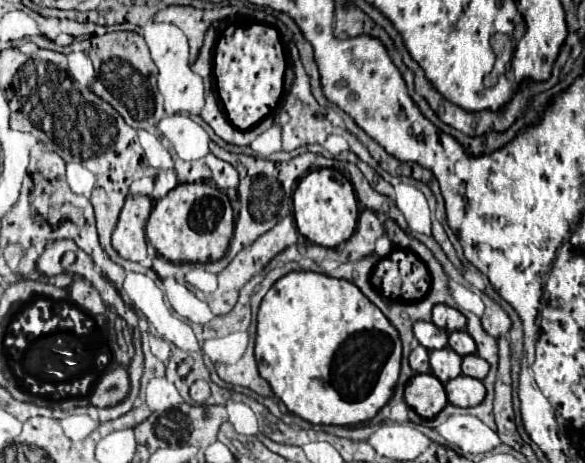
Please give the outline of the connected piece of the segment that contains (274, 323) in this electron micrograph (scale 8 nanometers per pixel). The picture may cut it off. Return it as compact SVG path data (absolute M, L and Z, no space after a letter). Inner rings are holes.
M292 271L284 277L280 277L270 291L264 295L258 311L258 337L256 337L256 359L260 367L260 375L272 385L274 393L282 399L282 403L288 407L290 413L310 421L312 425L358 425L364 421L370 421L376 417L376 413L390 401L394 385L400 375L400 363L402 363L402 341L396 331L396 327L388 321L388 317L350 281L328 277L324 273L316 271ZM354 351L356 351L356 387L354 387Z

